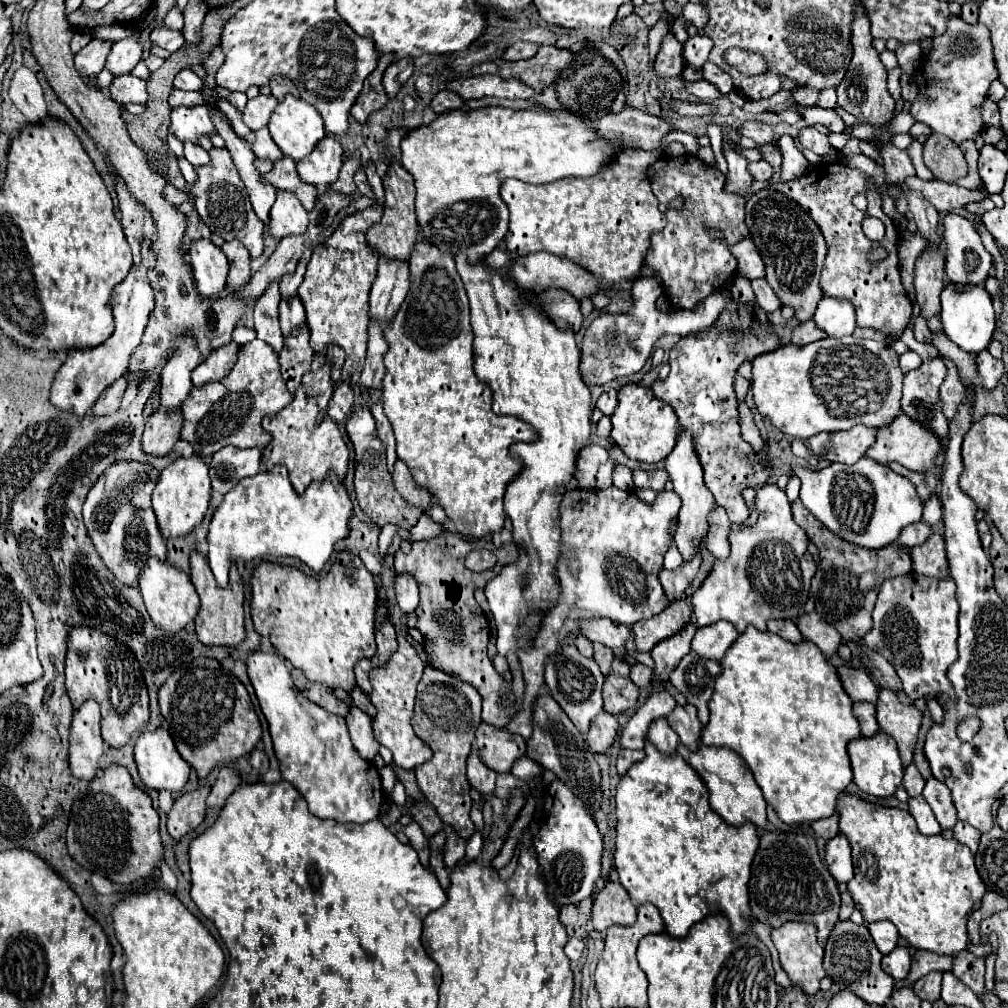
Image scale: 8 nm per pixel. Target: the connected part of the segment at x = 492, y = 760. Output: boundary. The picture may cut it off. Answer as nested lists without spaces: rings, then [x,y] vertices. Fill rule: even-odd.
[[[481,723],[477,727],[475,741],[481,759],[495,773],[511,771],[511,765],[525,755],[525,739],[521,735],[493,727],[489,723]]]

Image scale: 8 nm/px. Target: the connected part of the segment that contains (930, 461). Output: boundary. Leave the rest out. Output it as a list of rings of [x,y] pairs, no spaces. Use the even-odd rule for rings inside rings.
[[[901,413],[899,417],[893,419],[893,423],[889,427],[881,427],[877,431],[877,441],[867,449],[867,457],[875,459],[877,463],[899,463],[903,467],[907,467],[909,471],[917,471],[917,473],[925,473],[927,469],[931,469],[931,465],[935,465],[935,457],[939,455],[939,439],[935,435],[929,433],[927,427],[919,425],[917,421],[913,421],[911,417],[907,417],[905,413]]]

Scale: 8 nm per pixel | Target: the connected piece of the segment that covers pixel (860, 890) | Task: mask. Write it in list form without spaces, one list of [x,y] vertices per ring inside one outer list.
[[[841,793],[837,799],[837,813],[841,817],[841,833],[847,835],[853,847],[855,877],[849,881],[849,891],[865,923],[881,919],[895,923],[899,935],[915,949],[927,949],[939,955],[957,955],[963,951],[967,947],[967,919],[981,907],[981,899],[985,895],[985,885],[977,873],[970,849],[955,839],[945,839],[943,835],[921,835],[911,813],[895,807],[883,807],[857,795]]]

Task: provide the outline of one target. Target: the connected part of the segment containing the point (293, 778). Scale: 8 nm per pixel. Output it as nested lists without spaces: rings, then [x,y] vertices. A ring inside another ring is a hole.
[[[255,649],[247,655],[245,663],[261,711],[269,723],[283,779],[305,797],[309,813],[339,823],[367,823],[377,819],[383,805],[381,779],[375,765],[359,757],[349,739],[345,719],[307,701],[293,687],[285,659],[275,651]]]

